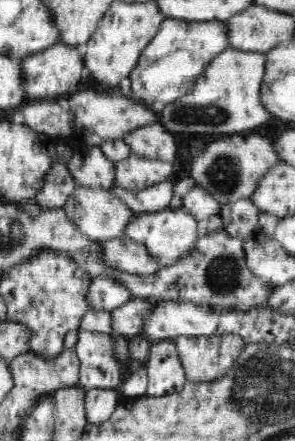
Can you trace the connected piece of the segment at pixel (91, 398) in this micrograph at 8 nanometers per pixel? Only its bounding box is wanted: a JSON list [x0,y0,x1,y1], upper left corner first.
[84,389,123,424]

